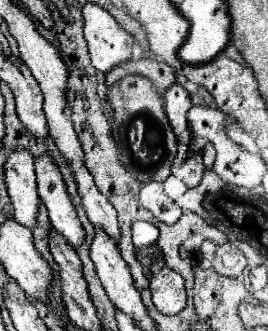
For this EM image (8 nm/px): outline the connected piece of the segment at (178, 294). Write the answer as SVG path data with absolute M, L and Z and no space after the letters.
M162 267L158 273L150 275L152 303L164 315L176 315L186 307L184 279L170 267Z

